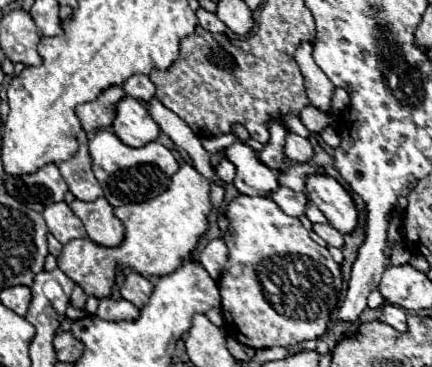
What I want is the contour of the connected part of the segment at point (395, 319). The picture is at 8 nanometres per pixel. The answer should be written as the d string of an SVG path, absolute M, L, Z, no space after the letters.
M385 303L383 305L383 323L387 323L387 325L395 327L397 331L405 333L407 331L407 313L405 313L405 309Z

